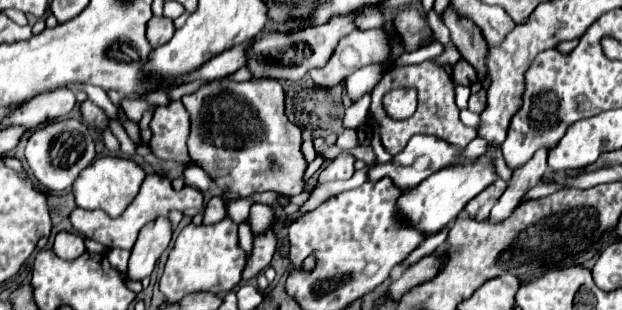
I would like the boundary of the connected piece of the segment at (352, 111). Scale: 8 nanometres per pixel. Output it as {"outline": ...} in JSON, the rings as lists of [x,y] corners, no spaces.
{"outline":[[[364,96],[362,100],[352,103],[344,113],[343,128],[358,128],[366,121],[370,106],[370,96]]]}

